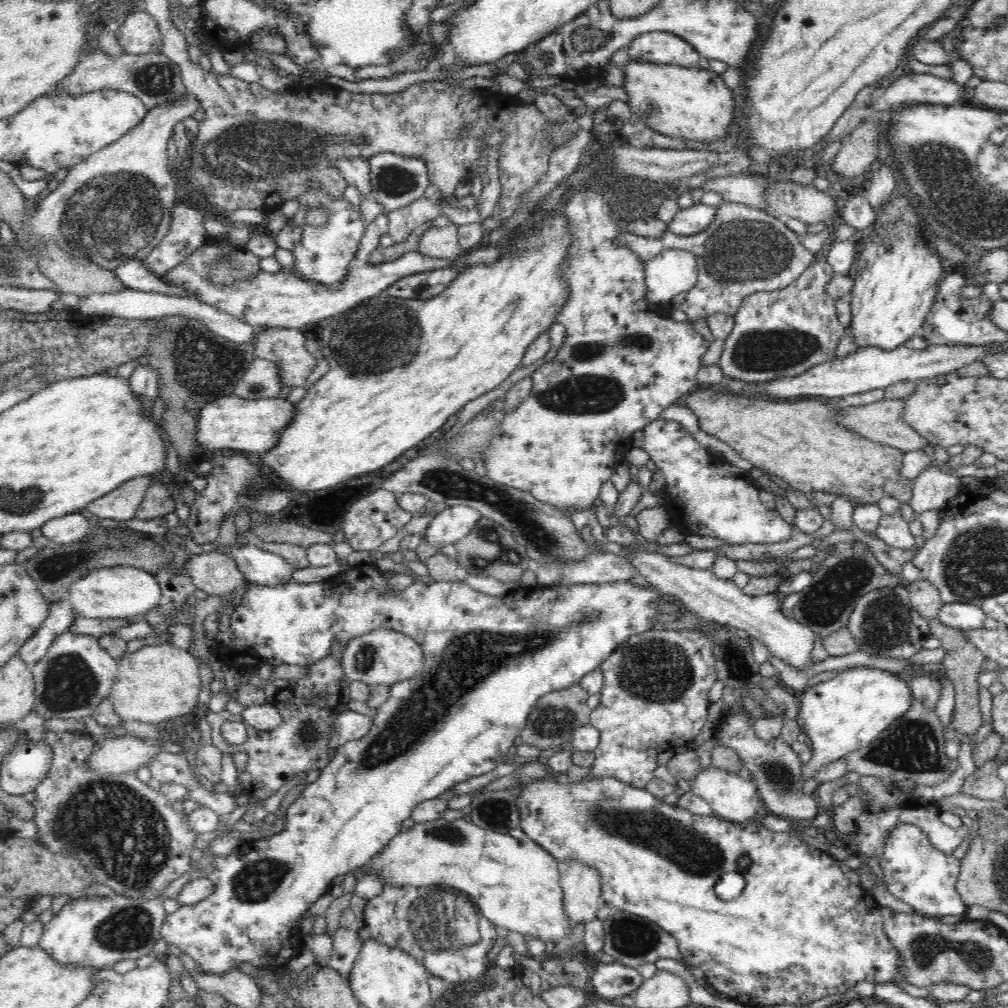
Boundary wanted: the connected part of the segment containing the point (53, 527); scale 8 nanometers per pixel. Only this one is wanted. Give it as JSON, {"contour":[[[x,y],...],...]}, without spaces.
{"contour":[[[79,512],[65,514],[58,518],[51,518],[42,526],[42,535],[51,544],[67,545],[84,540],[89,534],[88,519]]]}

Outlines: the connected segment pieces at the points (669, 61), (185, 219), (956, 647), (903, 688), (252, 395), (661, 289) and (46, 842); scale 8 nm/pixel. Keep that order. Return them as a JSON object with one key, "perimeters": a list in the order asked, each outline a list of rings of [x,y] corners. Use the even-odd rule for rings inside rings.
{"perimeters":[[[[644,32],[628,46],[633,62],[650,62],[657,65],[697,66],[701,55],[682,37],[664,32]]],[[[176,204],[171,212],[168,234],[142,261],[154,274],[162,276],[188,260],[190,254],[205,244],[207,236],[200,210]]],[[[938,618],[928,620],[928,624],[932,636],[940,640],[941,646],[945,650],[942,668],[946,670],[947,678],[955,687],[955,709],[953,710],[951,725],[956,731],[966,734],[966,736],[974,736],[983,722],[982,713],[980,713],[980,707],[978,705],[979,684],[977,680],[986,657],[984,653],[980,652],[980,649],[976,648],[974,643],[970,642],[970,639],[966,637],[966,631],[945,625]]],[[[863,666],[839,673],[836,678],[804,691],[799,714],[793,714],[809,737],[809,745],[813,750],[811,759],[802,768],[802,778],[806,780],[824,764],[868,746],[912,706],[913,692],[905,677]]],[[[255,358],[236,382],[235,394],[240,398],[261,400],[277,398],[283,391],[280,367],[265,358]]],[[[662,250],[644,266],[646,297],[655,307],[668,308],[676,294],[688,292],[698,280],[696,257],[688,250]]],[[[48,731],[43,734],[40,738],[43,742],[48,744],[50,748],[53,748],[53,761],[52,766],[49,768],[48,776],[46,780],[42,782],[39,791],[38,800],[32,802],[35,808],[35,816],[33,820],[39,830],[39,835],[37,836],[37,842],[41,846],[52,851],[54,854],[63,854],[64,856],[71,856],[71,858],[77,858],[79,862],[83,863],[84,869],[94,876],[94,881],[104,886],[111,888],[117,895],[121,895],[132,899],[146,899],[152,901],[153,899],[165,898],[165,889],[178,880],[182,878],[184,874],[187,874],[192,870],[192,865],[190,865],[190,860],[192,860],[192,852],[194,849],[194,842],[198,840],[198,833],[194,832],[190,828],[189,818],[187,814],[182,810],[177,810],[174,808],[174,801],[168,800],[161,791],[154,790],[136,777],[136,772],[134,773],[124,773],[124,774],[102,774],[90,769],[88,767],[88,758],[92,756],[92,750],[94,750],[94,744],[96,744],[96,737],[85,733],[85,731],[74,731],[73,733],[69,731],[65,732],[53,732]]]]}

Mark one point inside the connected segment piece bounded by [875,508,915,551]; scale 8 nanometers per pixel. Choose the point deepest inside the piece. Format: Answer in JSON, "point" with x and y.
{"point":[894,530]}

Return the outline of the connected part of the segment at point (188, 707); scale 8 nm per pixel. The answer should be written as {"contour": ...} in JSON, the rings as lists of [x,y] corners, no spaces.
{"contour":[[[170,643],[144,645],[133,653],[127,653],[117,663],[118,673],[109,697],[116,713],[124,721],[157,725],[193,713],[198,705],[200,667],[187,649]]]}

